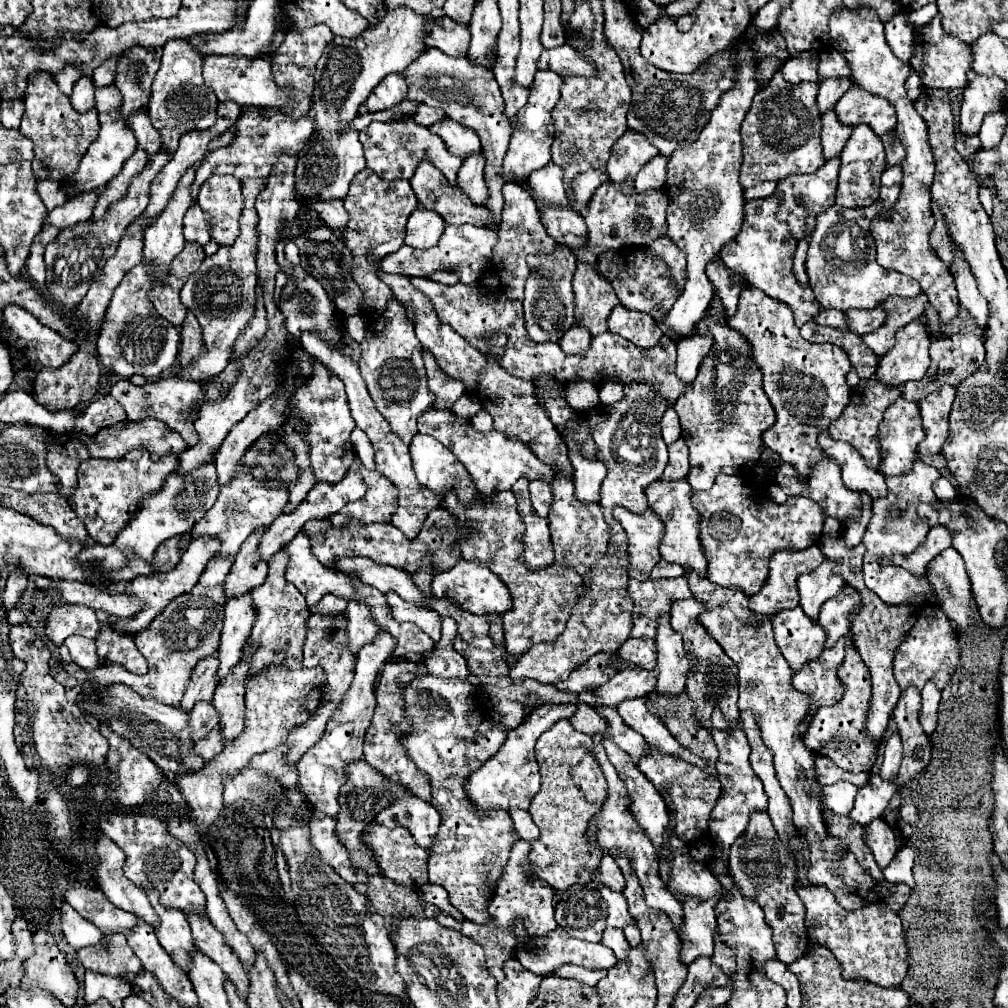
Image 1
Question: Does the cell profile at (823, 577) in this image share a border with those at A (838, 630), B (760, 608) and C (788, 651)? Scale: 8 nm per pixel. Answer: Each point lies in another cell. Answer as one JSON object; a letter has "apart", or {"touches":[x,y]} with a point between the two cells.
{"A":{"touches":[828,599]},"B":{"touches":[803,574]},"C":{"touches":[806,613]}}

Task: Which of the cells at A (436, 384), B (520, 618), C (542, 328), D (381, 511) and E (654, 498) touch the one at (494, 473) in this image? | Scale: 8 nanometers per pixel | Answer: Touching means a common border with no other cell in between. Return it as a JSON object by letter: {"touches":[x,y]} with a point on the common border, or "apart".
{"A":{"touches":[441,409]},"B":{"touches":[501,490]},"C":"apart","D":"apart","E":"apart"}

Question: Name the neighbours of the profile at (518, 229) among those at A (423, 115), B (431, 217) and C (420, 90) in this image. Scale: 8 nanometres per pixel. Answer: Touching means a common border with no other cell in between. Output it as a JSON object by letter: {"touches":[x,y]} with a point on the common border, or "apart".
{"A":"apart","B":"apart","C":{"touches":[503,200]}}

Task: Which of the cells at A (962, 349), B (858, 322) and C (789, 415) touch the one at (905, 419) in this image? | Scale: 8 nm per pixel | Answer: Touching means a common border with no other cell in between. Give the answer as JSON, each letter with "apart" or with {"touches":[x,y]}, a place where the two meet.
{"A":{"touches":[908,399]},"B":"apart","C":"apart"}

